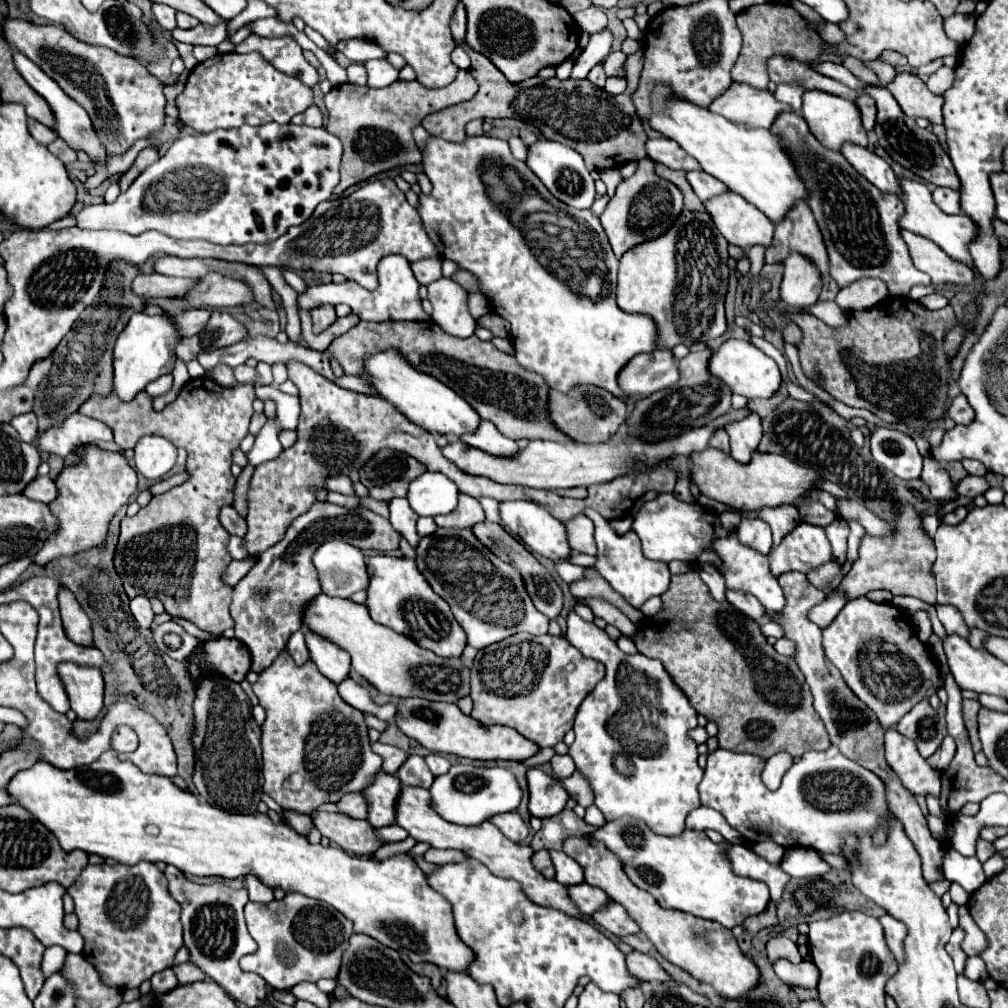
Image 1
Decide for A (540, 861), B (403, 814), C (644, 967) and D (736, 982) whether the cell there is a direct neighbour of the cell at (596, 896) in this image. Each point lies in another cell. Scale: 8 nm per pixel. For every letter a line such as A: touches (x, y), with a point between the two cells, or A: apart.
A: apart
B: touches (572, 901)
C: apart
D: touches (597, 887)

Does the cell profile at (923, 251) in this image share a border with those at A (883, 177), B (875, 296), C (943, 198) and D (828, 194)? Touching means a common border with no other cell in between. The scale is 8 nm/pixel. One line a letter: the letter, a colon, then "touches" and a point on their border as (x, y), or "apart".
A: apart
B: apart
C: apart
D: touches (911, 258)

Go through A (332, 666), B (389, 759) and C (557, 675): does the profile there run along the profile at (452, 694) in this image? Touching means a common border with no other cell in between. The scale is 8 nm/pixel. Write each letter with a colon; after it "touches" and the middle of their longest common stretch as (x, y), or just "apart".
A: touches (332, 643)
B: apart
C: touches (469, 681)

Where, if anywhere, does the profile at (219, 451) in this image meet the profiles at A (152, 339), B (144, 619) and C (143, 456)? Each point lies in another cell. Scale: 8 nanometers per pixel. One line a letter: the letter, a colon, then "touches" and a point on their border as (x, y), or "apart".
A: touches (125, 399)
B: touches (141, 595)
C: touches (169, 440)

